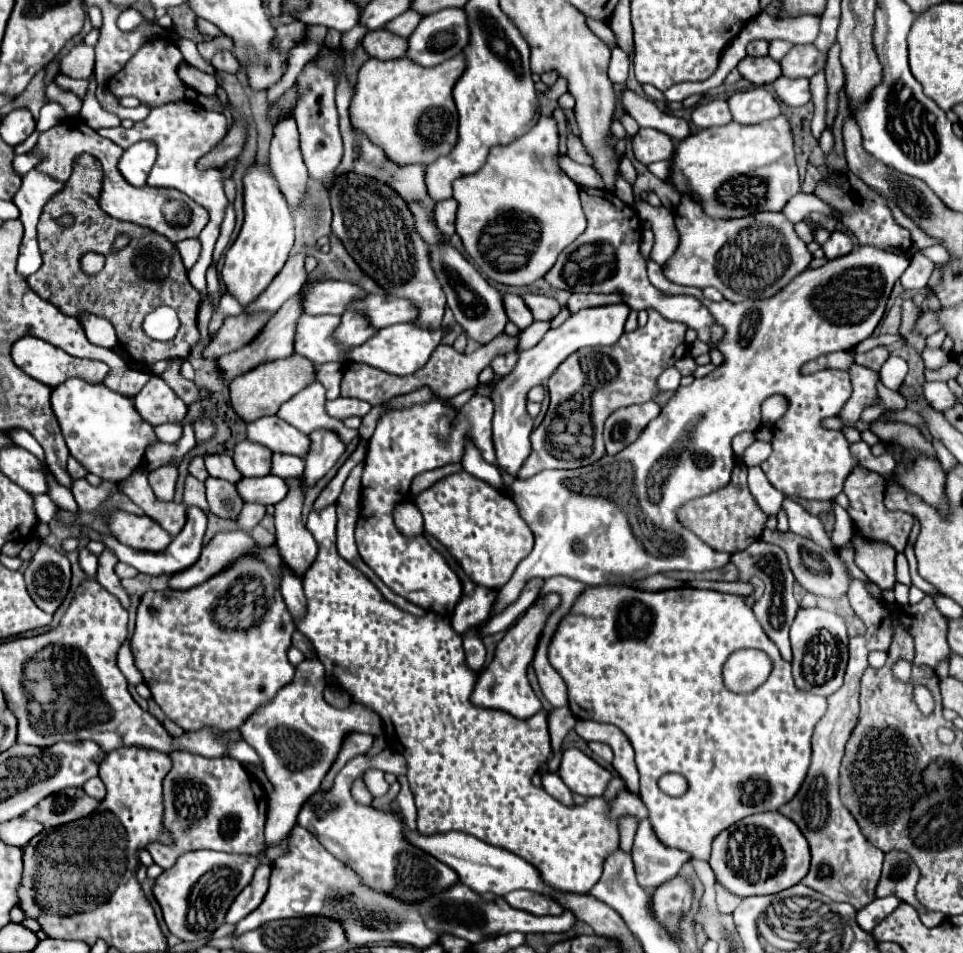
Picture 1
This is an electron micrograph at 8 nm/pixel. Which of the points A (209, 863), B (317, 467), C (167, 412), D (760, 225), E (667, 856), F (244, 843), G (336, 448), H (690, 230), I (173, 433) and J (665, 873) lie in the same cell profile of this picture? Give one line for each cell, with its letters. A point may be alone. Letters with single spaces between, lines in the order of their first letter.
A
B G
C
D H
E J
F
I

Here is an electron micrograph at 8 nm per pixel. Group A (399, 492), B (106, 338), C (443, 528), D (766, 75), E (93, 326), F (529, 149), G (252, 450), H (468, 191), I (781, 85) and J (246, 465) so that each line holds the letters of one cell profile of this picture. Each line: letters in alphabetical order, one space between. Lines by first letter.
A
B E
C
D
F H
G J
I

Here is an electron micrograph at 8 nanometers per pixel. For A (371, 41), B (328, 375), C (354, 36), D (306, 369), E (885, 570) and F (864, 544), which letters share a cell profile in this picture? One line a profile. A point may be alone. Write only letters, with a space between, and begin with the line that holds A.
A
B
C
D
E F

